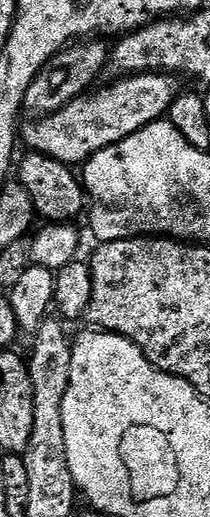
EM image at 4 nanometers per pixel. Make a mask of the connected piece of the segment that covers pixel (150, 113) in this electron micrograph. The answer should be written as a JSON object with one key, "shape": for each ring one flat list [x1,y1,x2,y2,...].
{"shape":[[168,73,125,75,111,85,104,85,101,91,96,91,97,89,89,90,81,95,79,99,70,101,70,105,66,105,61,111,33,118,31,120,33,123,28,123,25,127,23,124,23,146,25,143,29,152,38,155,49,155,69,165,83,165,88,162,88,158,94,153,98,153,115,143,120,143,123,139,138,133,144,127,163,120,167,116,168,106,172,104,172,100,181,94,182,91,182,87,179,87,172,79,175,78]]}

